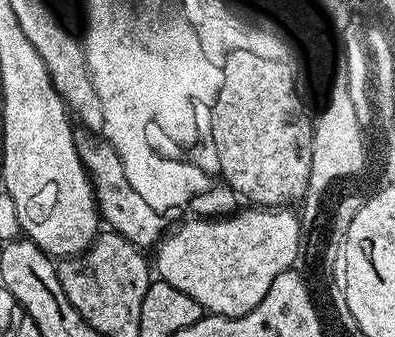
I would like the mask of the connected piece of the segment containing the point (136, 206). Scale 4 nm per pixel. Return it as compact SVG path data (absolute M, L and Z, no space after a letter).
M81 126L73 127L72 137L78 150L78 158L84 163L88 178L92 181L92 191L96 194L96 206L100 209L101 221L111 231L134 242L134 246L142 250L155 249L166 235L165 217L152 210L150 202L145 202L142 194L138 194L134 186L130 186L126 178L126 166L122 166L122 159L119 158L112 142L105 140L103 135Z

